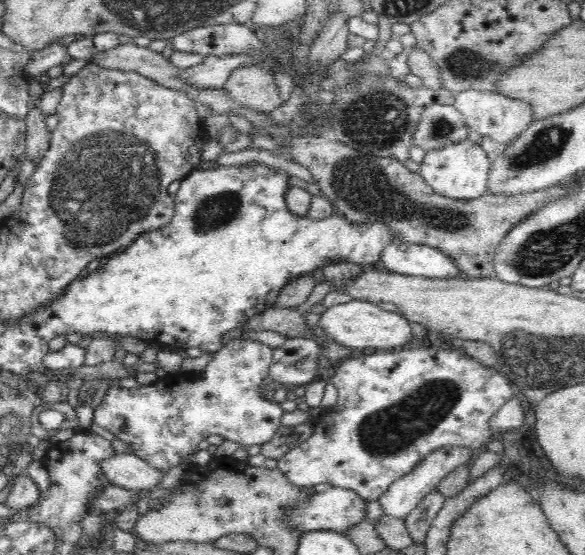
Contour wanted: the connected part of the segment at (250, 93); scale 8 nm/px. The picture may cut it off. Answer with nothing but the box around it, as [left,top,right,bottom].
[224,61,283,114]

